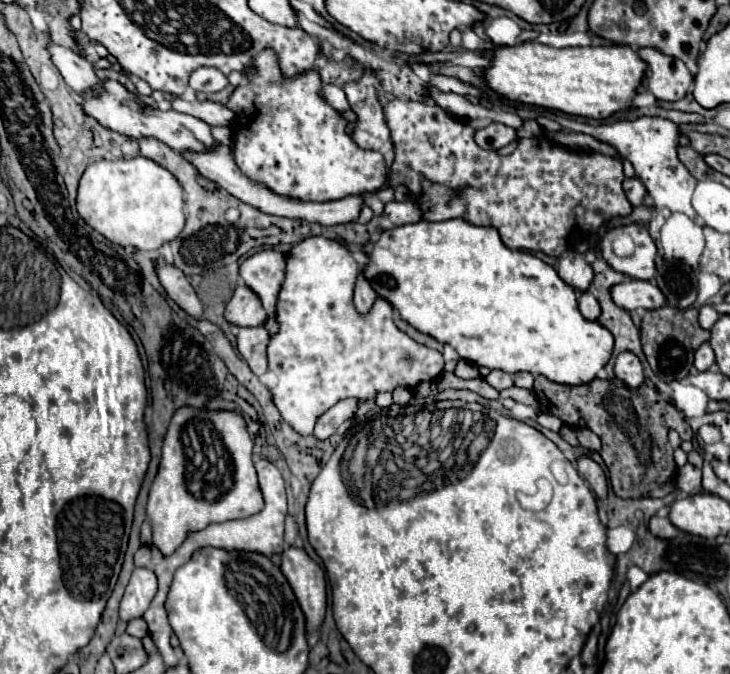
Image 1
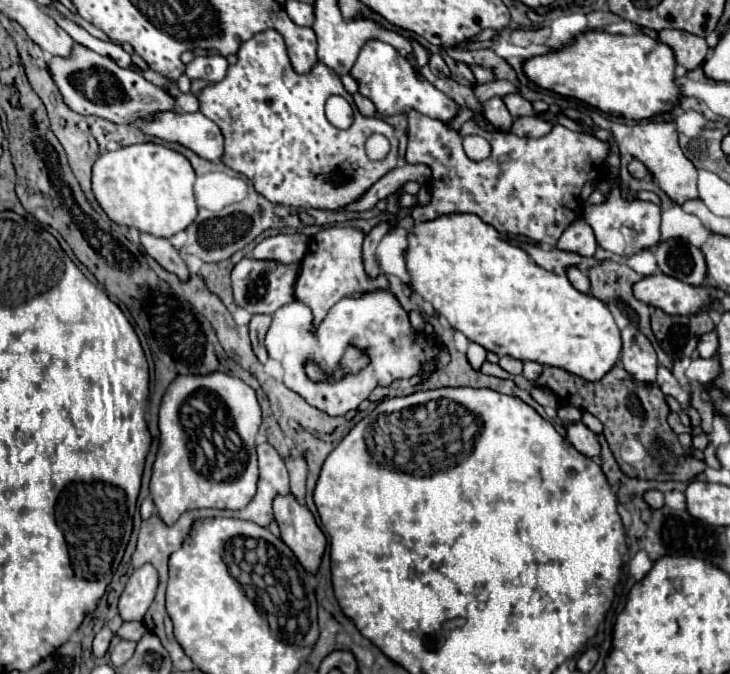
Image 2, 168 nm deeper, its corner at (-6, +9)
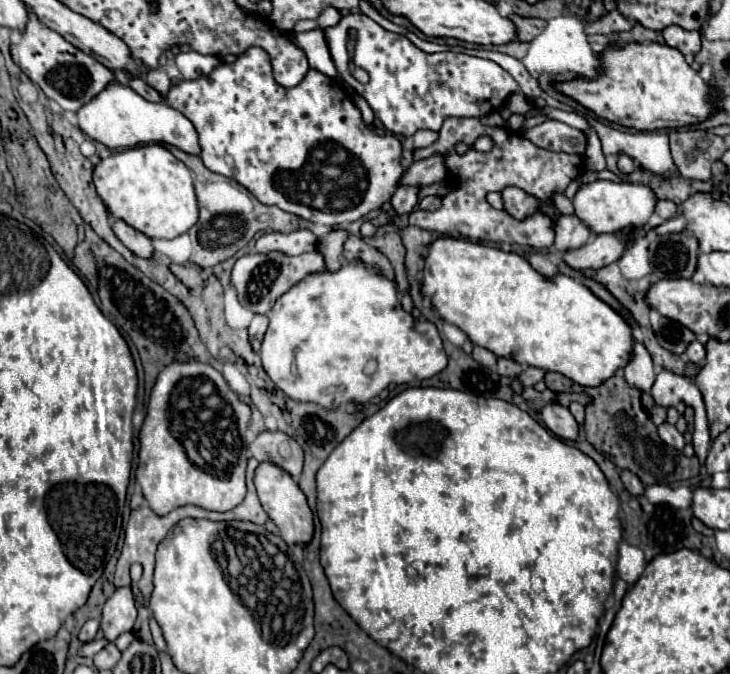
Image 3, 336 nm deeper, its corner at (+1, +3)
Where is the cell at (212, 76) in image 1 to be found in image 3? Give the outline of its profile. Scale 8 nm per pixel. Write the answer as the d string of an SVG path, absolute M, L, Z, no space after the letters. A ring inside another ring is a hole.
M187 51L187 53L179 53L175 57L177 67L181 71L181 75L185 79L197 79L201 75L205 75L205 69L215 69L219 65L219 59L213 55L201 55L195 51Z

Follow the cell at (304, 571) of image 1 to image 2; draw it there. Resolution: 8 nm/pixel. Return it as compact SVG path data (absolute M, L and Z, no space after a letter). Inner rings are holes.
M292 493L276 495L272 507L282 541L296 553L298 561L310 573L314 573L320 565L326 547L326 535L316 525L312 511L302 505Z

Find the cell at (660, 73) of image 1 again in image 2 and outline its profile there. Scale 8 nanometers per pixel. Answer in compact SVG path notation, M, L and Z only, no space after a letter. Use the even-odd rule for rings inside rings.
M664 29L658 33L658 39L674 49L678 65L686 67L688 71L698 67L710 51L704 37L698 37L688 31L680 31L680 29Z

